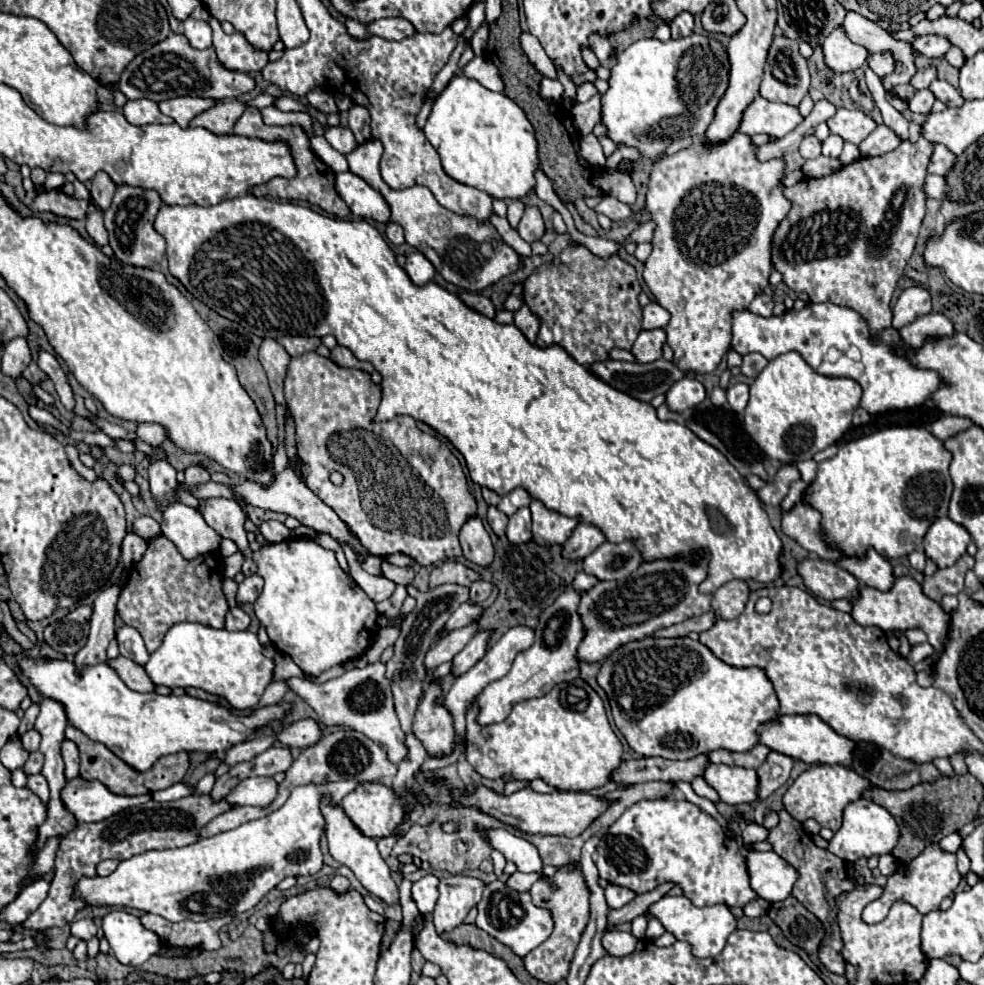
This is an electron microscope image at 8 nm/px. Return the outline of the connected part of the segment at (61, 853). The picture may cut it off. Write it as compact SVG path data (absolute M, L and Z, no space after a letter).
M191 795L169 803L147 801L139 807L129 807L109 819L99 823L79 823L77 829L67 833L55 855L55 877L51 881L51 891L41 907L27 917L23 927L29 929L47 929L47 927L63 927L73 921L75 913L85 907L81 897L73 899L73 891L83 877L97 877L97 865L105 859L131 859L145 851L153 849L171 849L171 847L187 847L201 839L201 829L221 813L227 813L231 803L227 797L219 801L207 795Z

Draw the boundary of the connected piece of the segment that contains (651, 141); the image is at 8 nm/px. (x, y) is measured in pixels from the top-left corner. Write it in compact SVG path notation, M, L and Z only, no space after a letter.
M689 35L681 39L669 39L667 43L659 39L639 39L619 53L615 67L611 69L609 91L601 97L601 121L607 125L607 135L615 143L625 143L637 147L645 157L659 157L667 145L681 137L701 137L715 117L715 109L723 99L729 85L729 57L727 49L707 35Z

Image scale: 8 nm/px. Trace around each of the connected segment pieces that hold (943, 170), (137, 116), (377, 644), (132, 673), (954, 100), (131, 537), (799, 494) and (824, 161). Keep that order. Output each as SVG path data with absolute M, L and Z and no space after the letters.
M935 145L935 151L929 163L929 173L945 177L953 169L955 161L957 161L957 155L953 151L949 151L945 145Z
M135 99L127 101L123 107L123 115L129 123L133 125L149 125L149 123L173 123L171 117L163 115L157 109L155 101L145 101L145 99Z
M400 626L379 629L379 633L376 633L369 644L369 649L367 649L367 661L369 661L369 663L380 661L383 651L387 647L394 645L400 635L400 632Z
M117 657L115 661L109 661L109 665L113 665L113 669L117 669L119 677L125 681L125 685L129 689L139 691L139 693L153 693L155 691L155 683L149 679L145 669L141 665L137 665L135 661L131 661L127 657Z
M935 79L929 89L933 91L933 95L943 101L947 107L961 107L965 103L965 99L961 97L959 89L955 89L953 85L949 85L947 81L941 81L941 79Z
M127 533L123 539L123 545L121 545L121 557L123 557L125 567L133 565L133 561L139 561L141 555L145 553L145 549L147 549L145 539L141 539L137 533Z
M797 481L797 483L793 483L791 489L789 489L789 497L781 503L781 509L783 509L783 511L789 511L797 501L803 499L805 489L807 489L807 483L805 483L805 481Z
M817 157L817 159L809 159L805 165L803 165L803 173L805 177L825 177L833 171L837 171L841 167L841 161L839 159L833 159L833 157Z

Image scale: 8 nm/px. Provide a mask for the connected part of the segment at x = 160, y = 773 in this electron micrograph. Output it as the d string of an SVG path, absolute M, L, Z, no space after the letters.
M67 725L67 731L65 731L65 739L73 741L77 747L79 747L79 757L81 757L81 777L85 779L97 779L101 781L109 791L117 793L117 795L151 795L159 789L167 789L171 787L173 783L179 783L183 781L187 769L189 769L189 755L185 751L179 751L179 753L173 753L173 755L165 755L161 759L157 759L157 763L147 769L147 771L137 771L133 767L129 767L125 761L121 761L115 753L111 753L105 745L89 739L85 733L81 733L77 727L73 725Z

